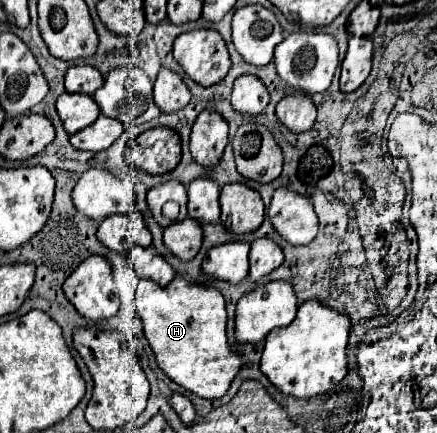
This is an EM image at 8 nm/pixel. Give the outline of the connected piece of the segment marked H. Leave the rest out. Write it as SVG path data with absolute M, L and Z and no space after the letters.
M175 278L167 288L141 280L137 288L137 314L153 348L159 368L185 390L201 398L221 398L241 368L241 358L227 346L225 300L215 288L199 288Z

